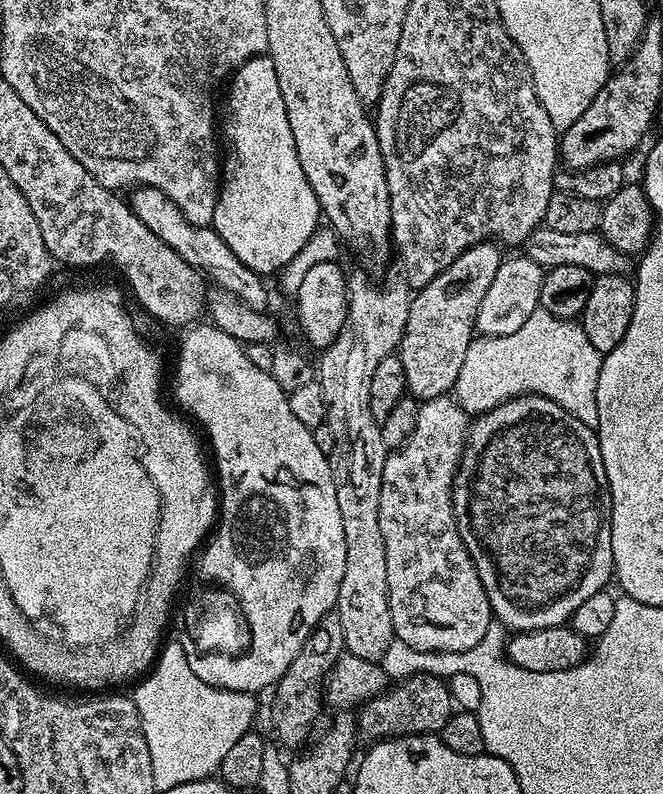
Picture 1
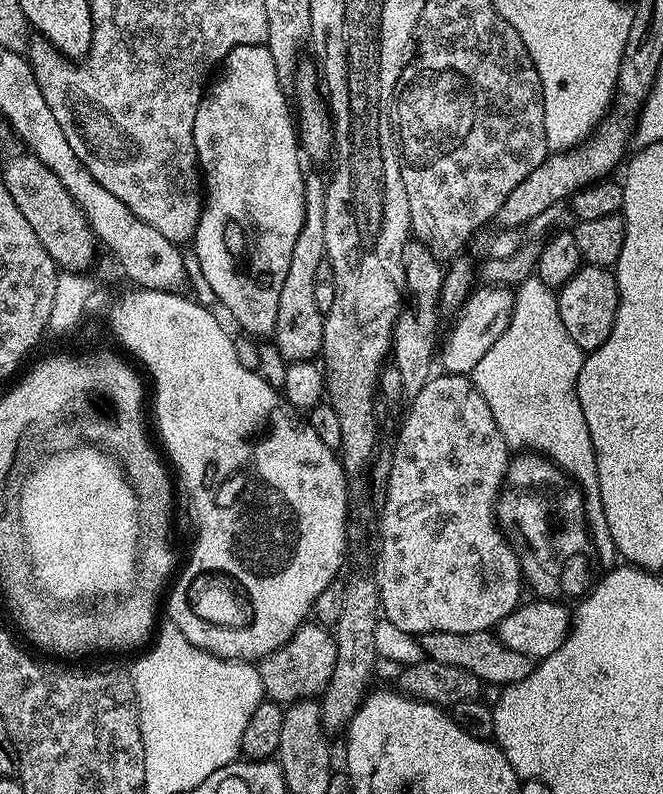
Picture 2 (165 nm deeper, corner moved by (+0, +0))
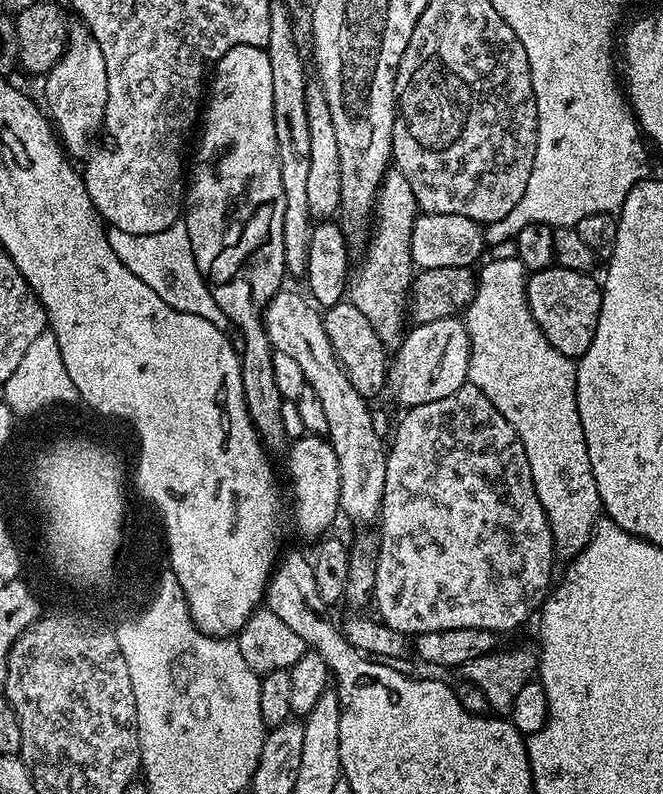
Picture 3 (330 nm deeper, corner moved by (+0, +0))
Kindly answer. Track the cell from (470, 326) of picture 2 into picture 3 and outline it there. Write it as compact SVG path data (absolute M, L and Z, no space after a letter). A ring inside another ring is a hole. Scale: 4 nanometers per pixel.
M456 316L439 318L434 322L416 324L405 335L388 369L387 391L407 410L422 406L422 402L434 402L446 398L469 383L468 363L470 362L471 342L468 326Z

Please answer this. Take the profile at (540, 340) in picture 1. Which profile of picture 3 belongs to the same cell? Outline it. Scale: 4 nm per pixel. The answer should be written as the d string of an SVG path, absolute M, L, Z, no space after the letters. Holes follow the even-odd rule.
M508 254L501 260L492 260L478 272L476 293L467 309L468 337L471 342L468 363L469 383L472 383L489 398L491 404L514 428L526 450L534 478L535 493L551 524L555 557L570 562L588 544L596 521L602 512L601 496L590 468L589 452L586 450L585 435L582 434L578 418L576 398L576 365L573 357L562 354L552 346L534 322L528 309L528 277L530 273L521 260Z

